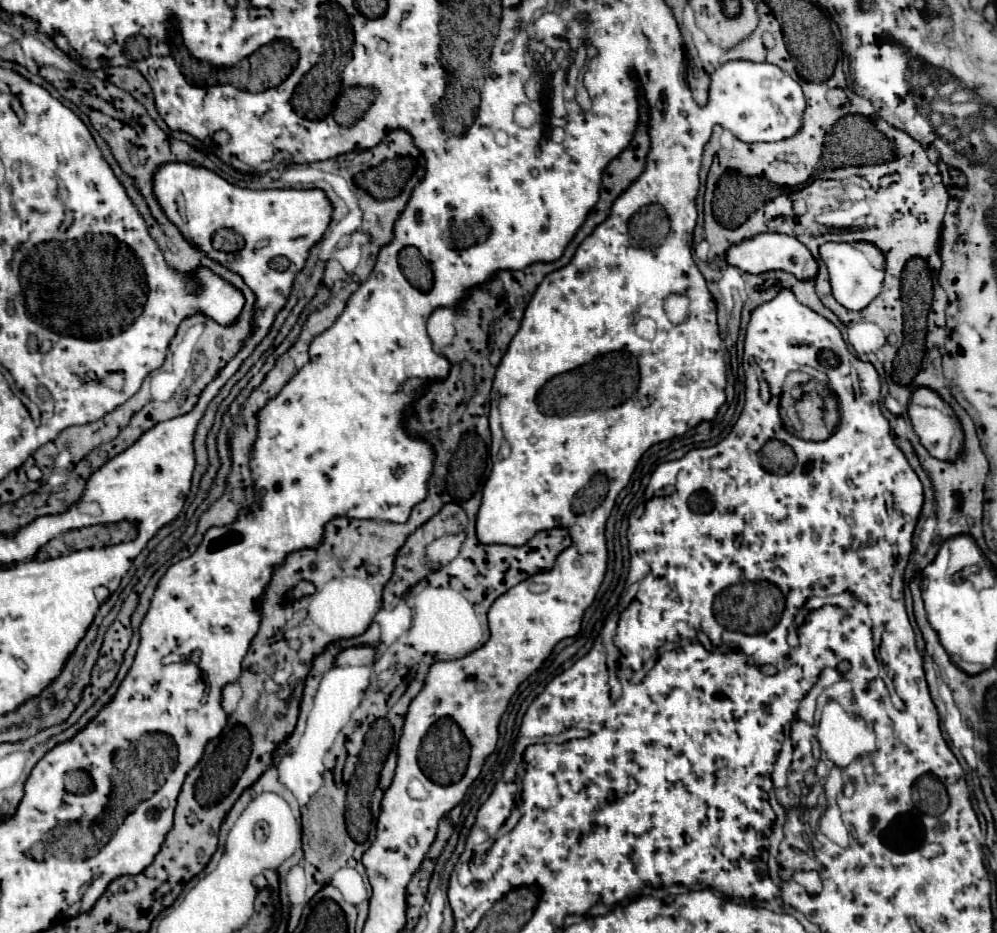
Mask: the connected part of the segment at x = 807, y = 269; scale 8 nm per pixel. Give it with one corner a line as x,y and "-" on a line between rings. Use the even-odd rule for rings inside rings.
775,232
757,234
753,238
745,238
743,242
731,246
727,251
726,261
729,265
741,268
749,274
761,274
761,272
769,272
769,270
785,270
785,272
791,272
799,280
812,279
818,272
817,261
797,238
787,236
787,234
775,234

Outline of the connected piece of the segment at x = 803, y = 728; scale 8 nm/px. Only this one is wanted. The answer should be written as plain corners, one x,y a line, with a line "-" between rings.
815,714
815,722
812,725
798,719
795,720
791,726
791,739
793,741
794,746
807,747
808,745
808,747
812,747
812,740
813,738
816,738
817,735
818,724
819,724
819,720
816,720
816,714

